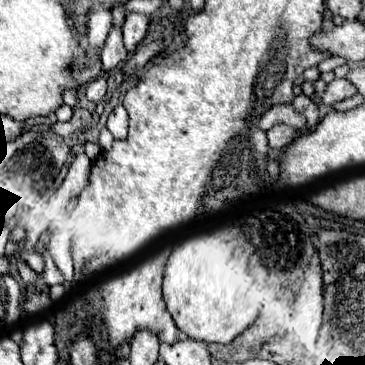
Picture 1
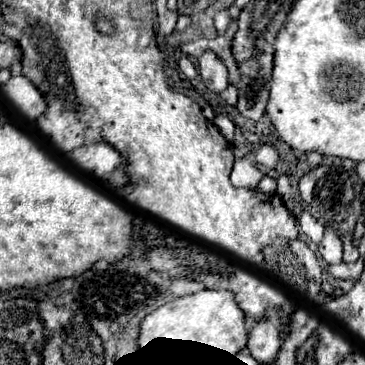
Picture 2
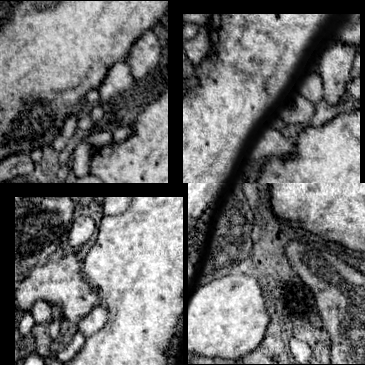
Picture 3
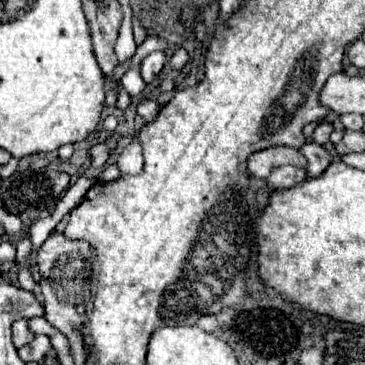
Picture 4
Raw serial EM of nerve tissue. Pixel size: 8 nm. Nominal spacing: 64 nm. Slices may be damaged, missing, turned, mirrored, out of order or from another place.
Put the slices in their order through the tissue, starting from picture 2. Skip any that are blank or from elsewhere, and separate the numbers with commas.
2, 4, 1, 3

